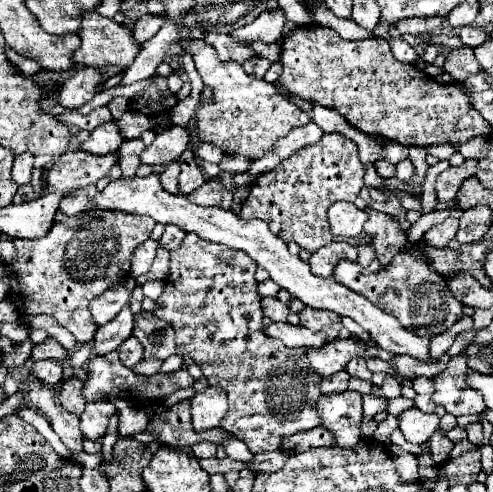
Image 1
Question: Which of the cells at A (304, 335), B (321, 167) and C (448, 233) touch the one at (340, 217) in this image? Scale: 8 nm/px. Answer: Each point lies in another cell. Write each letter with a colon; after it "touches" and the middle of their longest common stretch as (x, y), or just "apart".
A: apart
B: touches (327, 212)
C: apart

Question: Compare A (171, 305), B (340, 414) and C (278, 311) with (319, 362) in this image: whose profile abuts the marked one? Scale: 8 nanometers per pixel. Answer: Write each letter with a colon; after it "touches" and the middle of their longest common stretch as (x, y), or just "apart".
A: touches (311, 366)
B: apart
C: apart

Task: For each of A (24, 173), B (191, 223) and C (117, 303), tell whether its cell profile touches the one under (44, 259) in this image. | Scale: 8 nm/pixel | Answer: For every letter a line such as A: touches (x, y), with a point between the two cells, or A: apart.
A: apart
B: touches (132, 214)
C: touches (100, 295)

